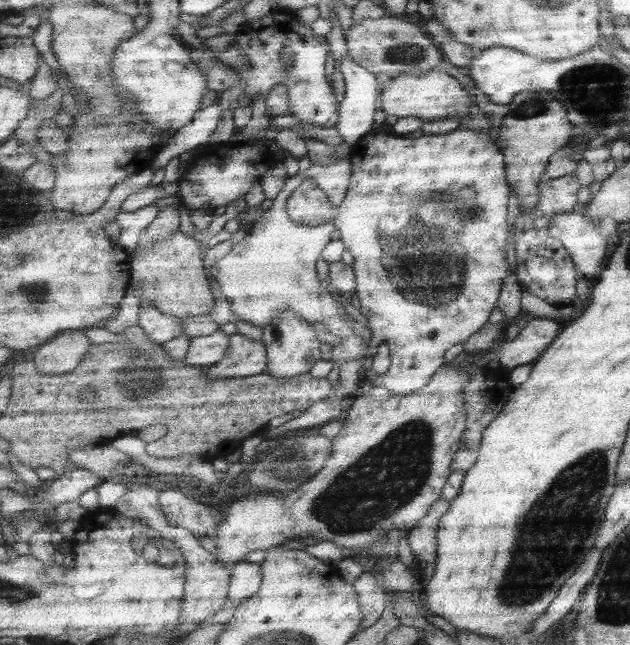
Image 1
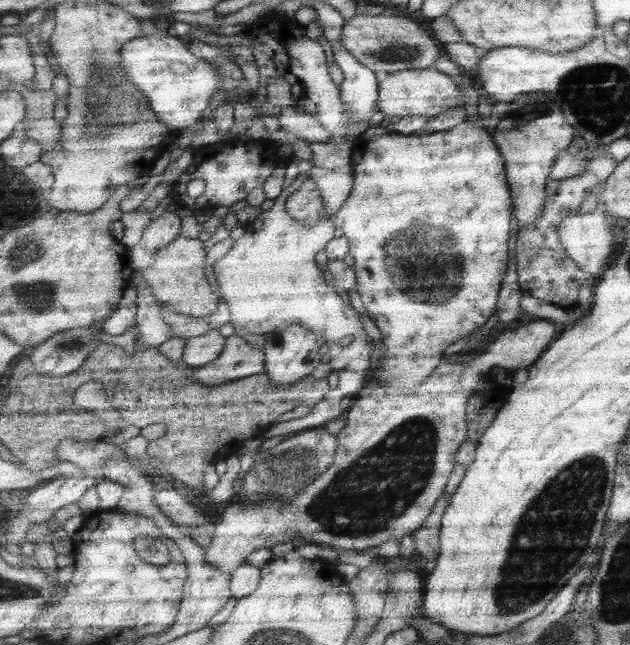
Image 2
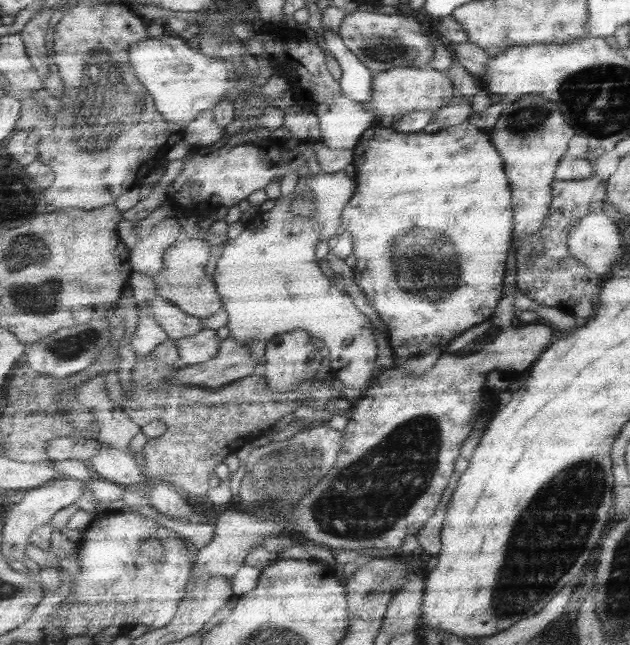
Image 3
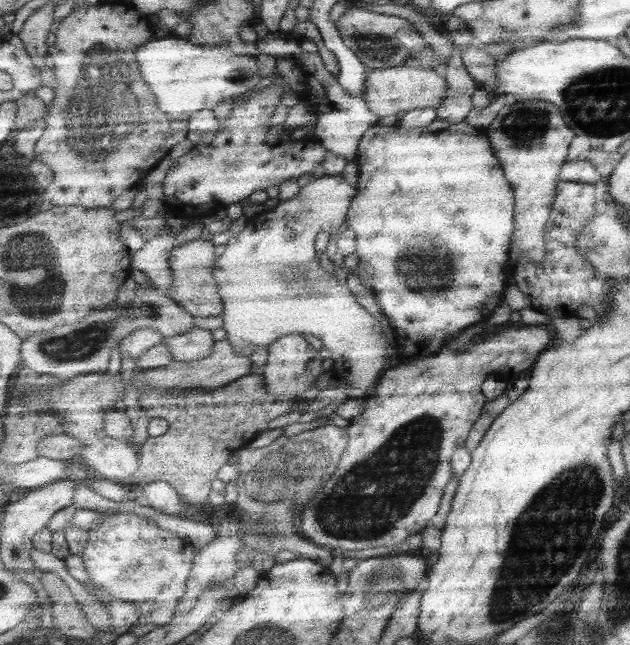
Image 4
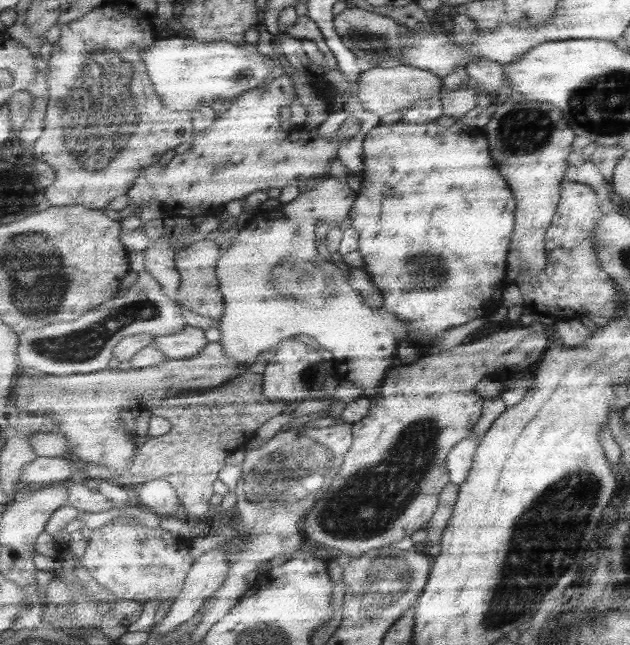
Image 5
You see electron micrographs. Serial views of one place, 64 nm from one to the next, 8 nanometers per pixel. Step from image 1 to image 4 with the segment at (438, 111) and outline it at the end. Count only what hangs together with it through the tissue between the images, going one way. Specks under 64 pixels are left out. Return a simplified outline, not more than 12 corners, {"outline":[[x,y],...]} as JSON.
{"outline":[[415,64],[371,70],[363,98],[377,116],[439,108],[443,72]]}

